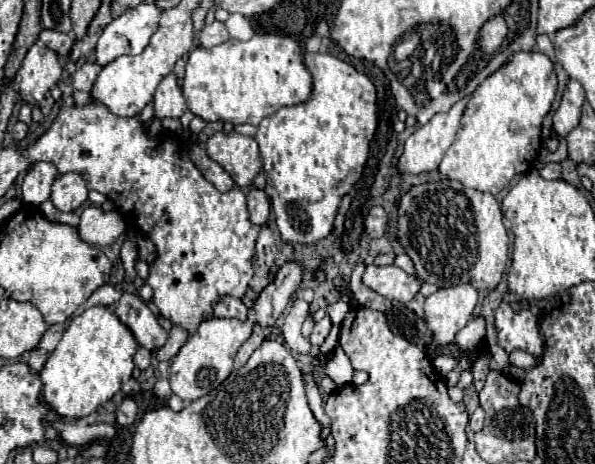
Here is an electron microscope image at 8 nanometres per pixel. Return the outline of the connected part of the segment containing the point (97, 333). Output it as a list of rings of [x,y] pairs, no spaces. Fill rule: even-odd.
[[[102,305],[86,309],[74,317],[64,331],[58,347],[40,371],[46,403],[66,419],[80,419],[112,399],[124,381],[132,377],[134,353],[138,343],[118,315]]]

